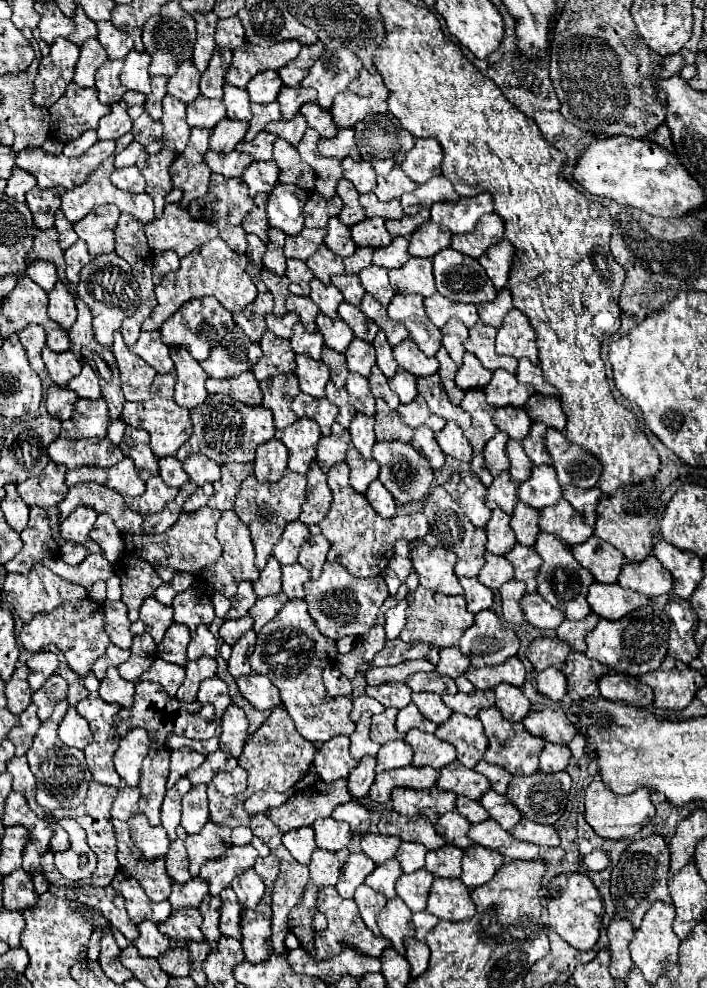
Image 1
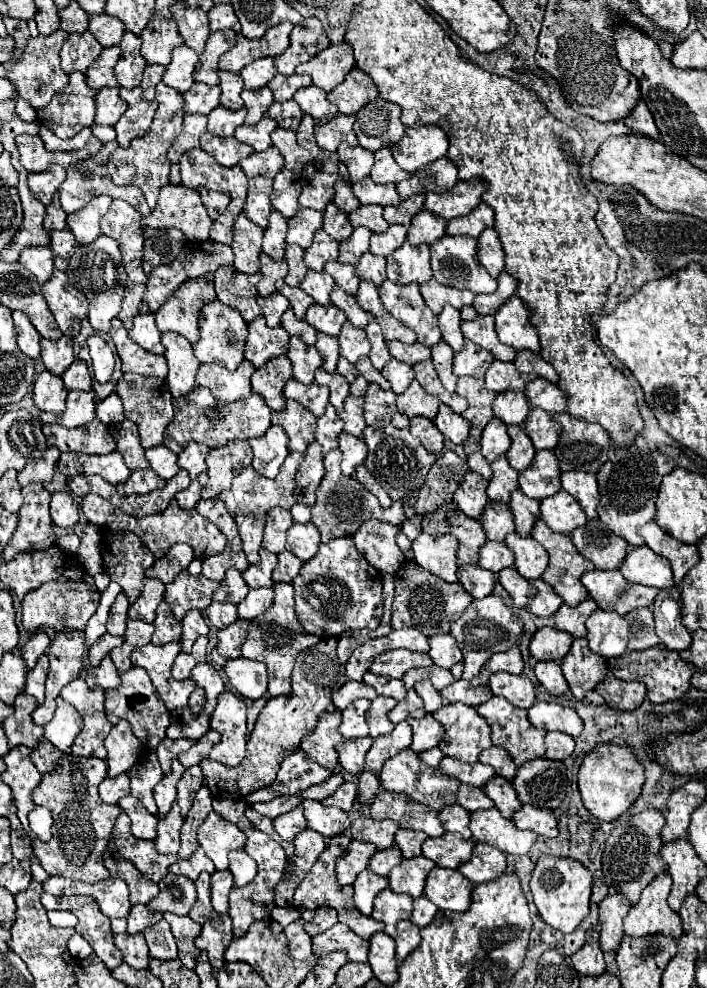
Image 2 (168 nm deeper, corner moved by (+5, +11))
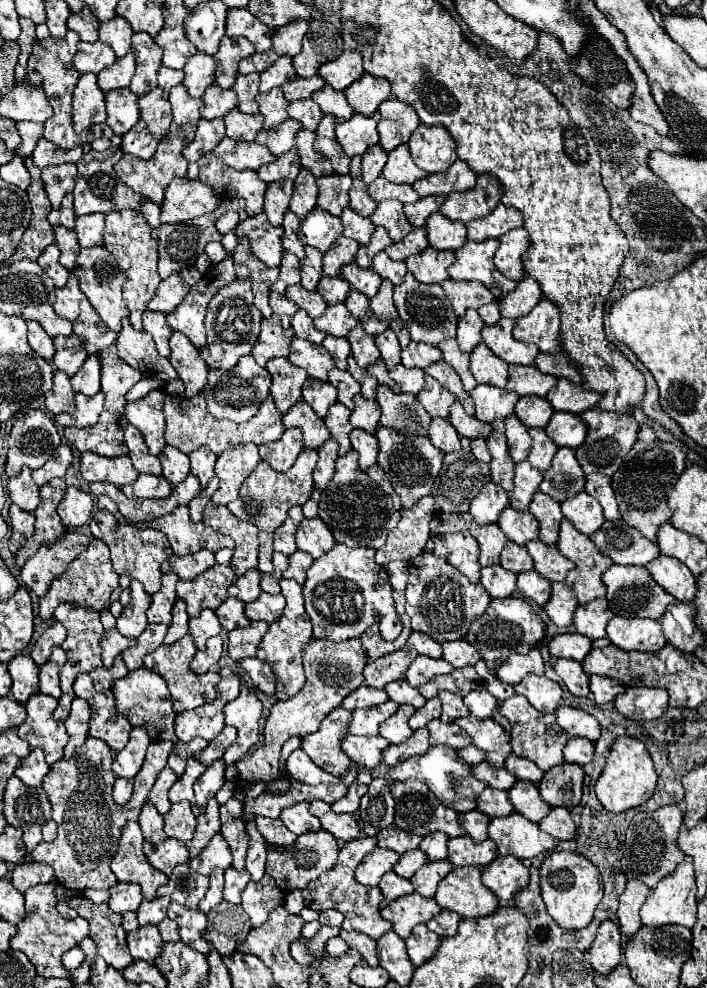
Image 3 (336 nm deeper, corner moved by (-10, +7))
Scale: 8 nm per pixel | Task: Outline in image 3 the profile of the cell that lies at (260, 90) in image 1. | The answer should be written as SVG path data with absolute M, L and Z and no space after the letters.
M288 55L280 57L274 61L272 67L268 67L264 73L260 73L260 93L268 93L270 89L280 87L294 77L296 77L296 71L292 67L292 59Z

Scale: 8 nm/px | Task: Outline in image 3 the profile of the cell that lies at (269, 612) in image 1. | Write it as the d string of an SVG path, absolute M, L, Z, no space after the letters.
M260 593L260 597L256 601L246 605L246 617L272 623L280 617L282 609L284 609L284 597L282 595Z

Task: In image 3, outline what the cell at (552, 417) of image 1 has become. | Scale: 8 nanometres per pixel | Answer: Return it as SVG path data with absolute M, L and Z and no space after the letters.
M560 377L558 385L548 393L548 401L556 411L570 411L580 415L598 405L600 393L582 389L582 385L574 385L572 381Z

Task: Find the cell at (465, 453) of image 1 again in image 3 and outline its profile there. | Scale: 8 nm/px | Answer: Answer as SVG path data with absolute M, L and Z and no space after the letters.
M458 401L452 405L452 409L450 409L450 417L448 417L448 419L450 419L452 425L456 427L458 435L468 437L468 439L488 437L488 435L492 433L492 425L482 423L482 421L478 421L476 417L468 415L468 413L464 411L464 407L462 407Z

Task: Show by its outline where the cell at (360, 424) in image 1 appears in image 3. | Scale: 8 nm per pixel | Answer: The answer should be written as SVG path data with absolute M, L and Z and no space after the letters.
M362 395L354 397L354 411L350 415L350 423L368 433L376 433L376 425L380 421L380 405L376 401L368 401Z

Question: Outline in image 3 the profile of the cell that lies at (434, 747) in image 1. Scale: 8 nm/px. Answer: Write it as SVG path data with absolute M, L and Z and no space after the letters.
M434 719L428 723L428 731L430 731L430 745L450 745L456 749L472 745L472 739L454 723L442 723L440 719Z

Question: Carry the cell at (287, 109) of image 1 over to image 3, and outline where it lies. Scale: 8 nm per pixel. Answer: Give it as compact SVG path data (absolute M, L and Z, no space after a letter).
M314 75L312 79L302 79L302 77L294 77L292 81L282 85L284 97L292 103L296 99L310 99L310 95L318 89L322 89L326 85L326 81L320 75Z

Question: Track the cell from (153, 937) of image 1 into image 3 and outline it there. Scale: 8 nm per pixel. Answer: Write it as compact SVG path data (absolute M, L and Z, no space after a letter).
M164 895L164 897L156 897L156 899L144 899L138 907L138 923L140 925L148 925L148 923L154 923L158 925L164 917L166 917L166 909L168 909L168 903L170 899Z

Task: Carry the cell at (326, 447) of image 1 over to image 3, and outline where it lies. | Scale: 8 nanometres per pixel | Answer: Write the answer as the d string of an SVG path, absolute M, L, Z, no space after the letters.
M336 403L332 405L332 409L328 409L328 415L324 417L324 423L328 427L328 431L332 433L332 437L338 441L340 449L338 453L344 455L350 451L350 431L352 431L352 425L350 425L350 411L348 407L344 407L342 403Z

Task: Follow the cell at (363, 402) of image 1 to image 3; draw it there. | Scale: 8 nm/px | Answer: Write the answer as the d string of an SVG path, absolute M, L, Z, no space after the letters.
M348 357L348 371L350 371L350 375L360 383L360 387L362 387L362 395L364 395L366 399L374 399L374 397L376 397L378 381L376 381L366 369L358 367L356 361L354 361L352 357Z

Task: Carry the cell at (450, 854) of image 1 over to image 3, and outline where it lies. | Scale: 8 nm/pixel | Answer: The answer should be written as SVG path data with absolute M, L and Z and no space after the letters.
M464 835L448 841L448 861L452 861L452 865L456 867L466 867L466 865L486 867L496 857L498 849L496 843L492 843L492 839L474 843L468 835Z

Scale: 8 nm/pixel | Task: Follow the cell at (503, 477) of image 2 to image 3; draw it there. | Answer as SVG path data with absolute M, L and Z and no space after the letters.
M528 461L518 463L514 475L514 489L510 493L510 507L518 511L526 511L532 501L532 495L538 491L542 477L544 475L538 469L534 469Z

